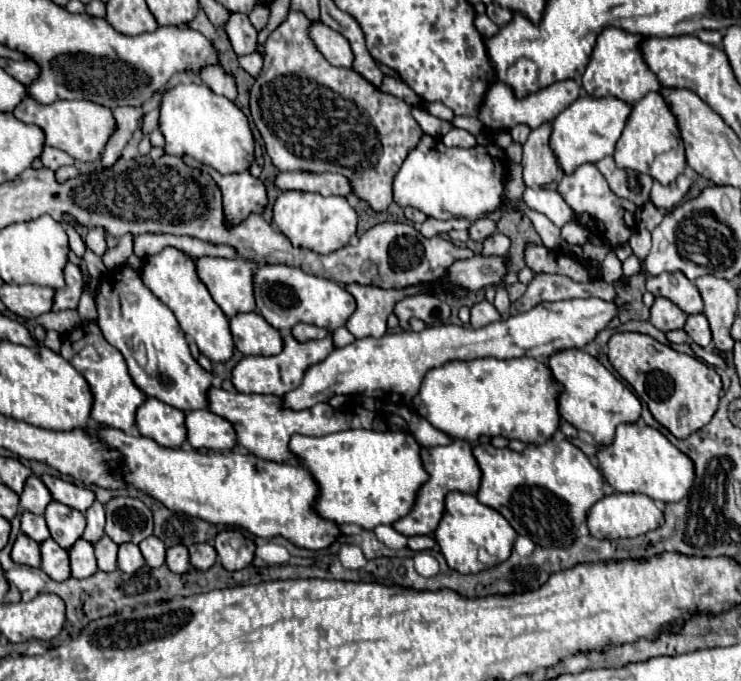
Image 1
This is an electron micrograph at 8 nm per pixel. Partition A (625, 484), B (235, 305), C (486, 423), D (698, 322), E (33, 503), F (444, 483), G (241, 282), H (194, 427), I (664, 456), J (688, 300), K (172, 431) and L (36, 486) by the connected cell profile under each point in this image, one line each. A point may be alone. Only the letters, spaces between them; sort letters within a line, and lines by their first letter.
A I
B G
C
D
E L
F
H
J
K

